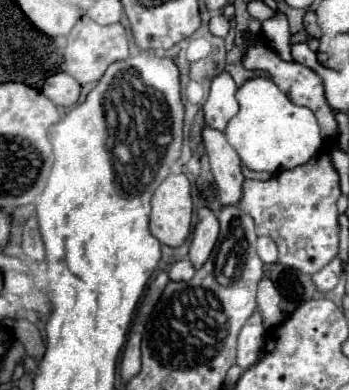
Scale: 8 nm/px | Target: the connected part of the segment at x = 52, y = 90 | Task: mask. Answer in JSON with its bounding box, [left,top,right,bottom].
[42,71,82,107]

